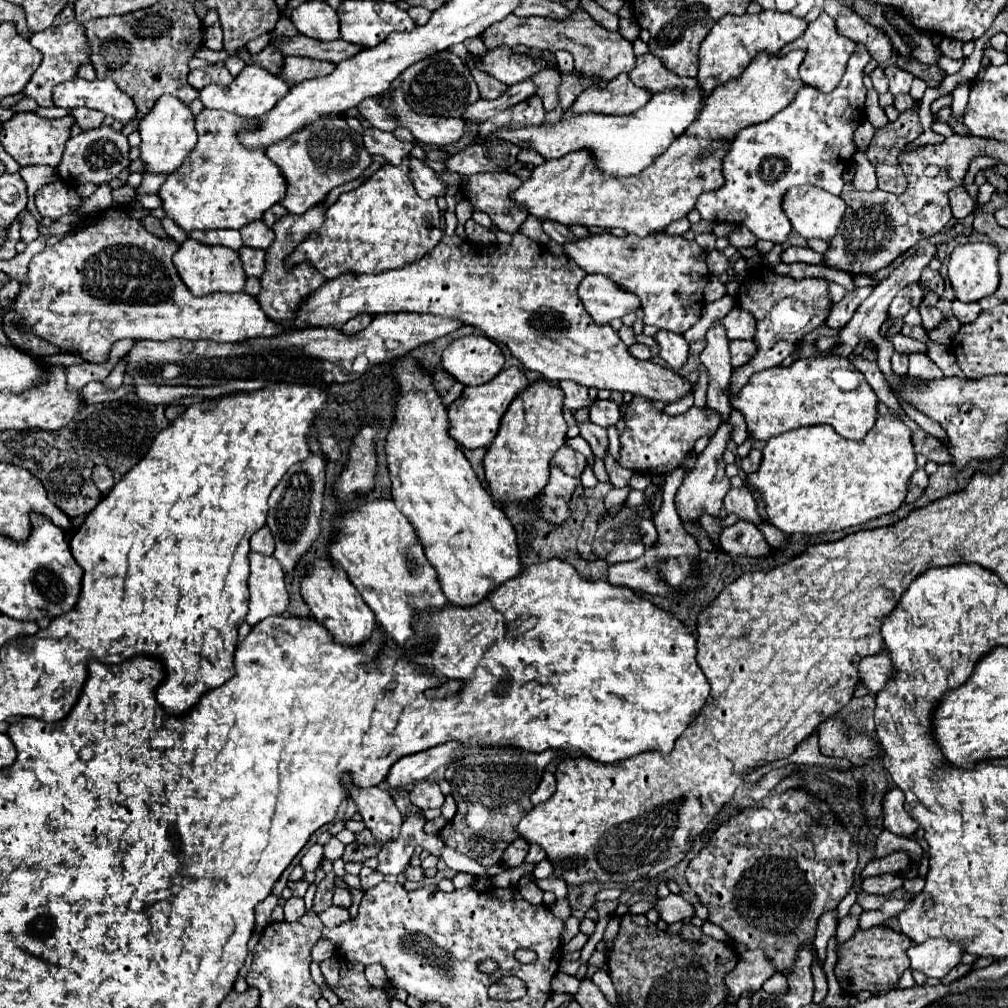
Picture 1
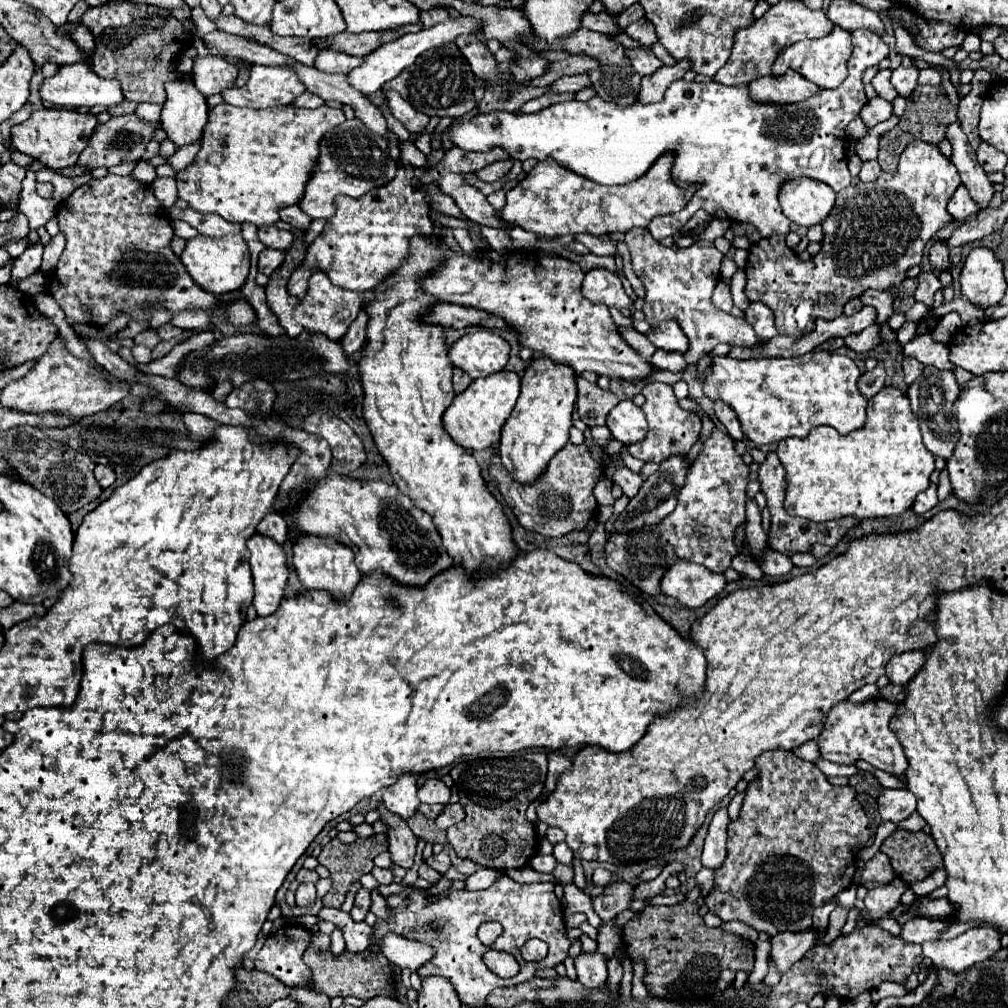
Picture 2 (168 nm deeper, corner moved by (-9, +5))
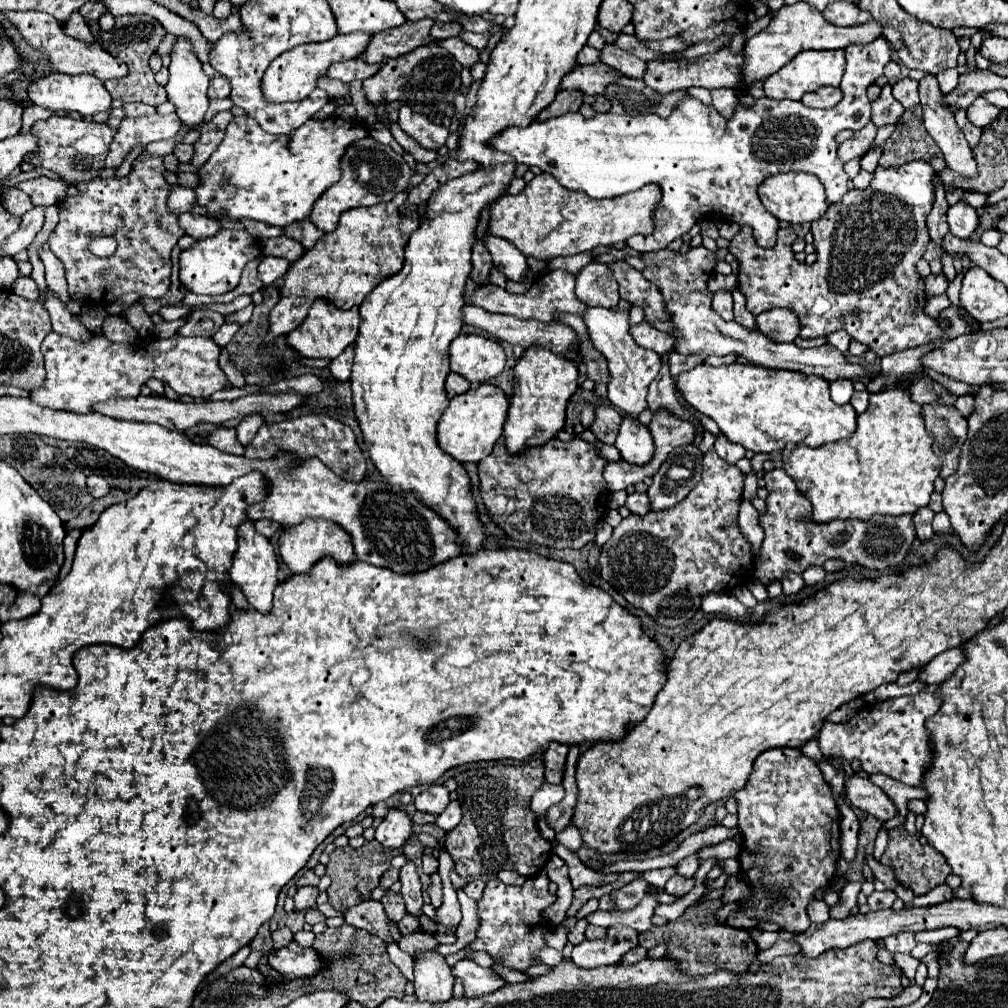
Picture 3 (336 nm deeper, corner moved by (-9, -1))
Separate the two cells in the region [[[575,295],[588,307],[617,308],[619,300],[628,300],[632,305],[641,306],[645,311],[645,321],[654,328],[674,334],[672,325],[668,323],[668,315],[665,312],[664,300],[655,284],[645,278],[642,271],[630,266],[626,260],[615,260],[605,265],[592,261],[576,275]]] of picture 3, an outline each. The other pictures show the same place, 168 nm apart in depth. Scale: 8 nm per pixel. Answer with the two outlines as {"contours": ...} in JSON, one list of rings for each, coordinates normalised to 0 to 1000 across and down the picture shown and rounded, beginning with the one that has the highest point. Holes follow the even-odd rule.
{"contours":[[[[610,258],[603,263],[608,275],[611,276],[615,297],[636,304],[640,309],[640,318],[649,325],[669,331],[667,322],[663,320],[659,298],[650,282],[641,277],[637,269],[625,264],[621,258]]],[[[582,262],[571,273],[570,293],[583,305],[612,306],[615,292],[604,263]]]]}

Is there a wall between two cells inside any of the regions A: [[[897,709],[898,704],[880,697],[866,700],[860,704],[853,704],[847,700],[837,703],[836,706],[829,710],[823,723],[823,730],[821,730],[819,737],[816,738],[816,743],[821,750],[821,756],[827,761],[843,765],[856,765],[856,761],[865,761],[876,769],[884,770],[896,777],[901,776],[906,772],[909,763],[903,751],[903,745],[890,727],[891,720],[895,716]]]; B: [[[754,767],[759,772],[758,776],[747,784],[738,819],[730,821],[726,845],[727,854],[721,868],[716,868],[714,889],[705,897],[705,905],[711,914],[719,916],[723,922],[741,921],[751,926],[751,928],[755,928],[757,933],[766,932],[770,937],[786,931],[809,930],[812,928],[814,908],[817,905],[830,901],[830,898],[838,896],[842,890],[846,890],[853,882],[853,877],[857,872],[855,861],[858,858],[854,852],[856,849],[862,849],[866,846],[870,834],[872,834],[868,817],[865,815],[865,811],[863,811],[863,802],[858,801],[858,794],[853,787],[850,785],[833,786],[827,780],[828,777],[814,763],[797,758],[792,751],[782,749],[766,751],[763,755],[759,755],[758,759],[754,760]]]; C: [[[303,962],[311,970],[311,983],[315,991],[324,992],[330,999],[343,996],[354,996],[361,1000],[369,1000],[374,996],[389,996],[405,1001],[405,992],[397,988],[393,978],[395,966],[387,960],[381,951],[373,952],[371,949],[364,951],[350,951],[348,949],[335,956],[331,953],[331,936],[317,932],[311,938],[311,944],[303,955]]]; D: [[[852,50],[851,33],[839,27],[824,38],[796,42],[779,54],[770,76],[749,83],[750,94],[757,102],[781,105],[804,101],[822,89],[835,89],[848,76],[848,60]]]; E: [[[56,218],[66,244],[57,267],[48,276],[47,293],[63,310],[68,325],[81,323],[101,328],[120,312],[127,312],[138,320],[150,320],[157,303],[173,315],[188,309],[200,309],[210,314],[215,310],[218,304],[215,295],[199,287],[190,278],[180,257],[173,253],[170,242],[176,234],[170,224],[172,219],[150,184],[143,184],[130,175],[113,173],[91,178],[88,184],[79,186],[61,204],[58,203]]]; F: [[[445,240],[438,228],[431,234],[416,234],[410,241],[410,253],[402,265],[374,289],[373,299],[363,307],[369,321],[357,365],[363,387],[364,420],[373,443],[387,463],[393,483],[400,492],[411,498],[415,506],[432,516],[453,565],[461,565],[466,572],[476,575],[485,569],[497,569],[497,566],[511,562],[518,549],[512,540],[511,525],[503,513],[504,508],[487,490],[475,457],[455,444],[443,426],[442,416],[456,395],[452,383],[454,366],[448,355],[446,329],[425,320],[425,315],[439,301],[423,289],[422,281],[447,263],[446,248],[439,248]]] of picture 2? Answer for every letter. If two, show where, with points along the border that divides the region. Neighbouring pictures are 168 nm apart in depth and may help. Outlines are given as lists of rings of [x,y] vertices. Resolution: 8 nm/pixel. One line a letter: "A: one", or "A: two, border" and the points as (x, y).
A: one
B: one
C: one
D: two, border (771, 75), (780, 76), (790, 68), (822, 88)
E: one
F: one

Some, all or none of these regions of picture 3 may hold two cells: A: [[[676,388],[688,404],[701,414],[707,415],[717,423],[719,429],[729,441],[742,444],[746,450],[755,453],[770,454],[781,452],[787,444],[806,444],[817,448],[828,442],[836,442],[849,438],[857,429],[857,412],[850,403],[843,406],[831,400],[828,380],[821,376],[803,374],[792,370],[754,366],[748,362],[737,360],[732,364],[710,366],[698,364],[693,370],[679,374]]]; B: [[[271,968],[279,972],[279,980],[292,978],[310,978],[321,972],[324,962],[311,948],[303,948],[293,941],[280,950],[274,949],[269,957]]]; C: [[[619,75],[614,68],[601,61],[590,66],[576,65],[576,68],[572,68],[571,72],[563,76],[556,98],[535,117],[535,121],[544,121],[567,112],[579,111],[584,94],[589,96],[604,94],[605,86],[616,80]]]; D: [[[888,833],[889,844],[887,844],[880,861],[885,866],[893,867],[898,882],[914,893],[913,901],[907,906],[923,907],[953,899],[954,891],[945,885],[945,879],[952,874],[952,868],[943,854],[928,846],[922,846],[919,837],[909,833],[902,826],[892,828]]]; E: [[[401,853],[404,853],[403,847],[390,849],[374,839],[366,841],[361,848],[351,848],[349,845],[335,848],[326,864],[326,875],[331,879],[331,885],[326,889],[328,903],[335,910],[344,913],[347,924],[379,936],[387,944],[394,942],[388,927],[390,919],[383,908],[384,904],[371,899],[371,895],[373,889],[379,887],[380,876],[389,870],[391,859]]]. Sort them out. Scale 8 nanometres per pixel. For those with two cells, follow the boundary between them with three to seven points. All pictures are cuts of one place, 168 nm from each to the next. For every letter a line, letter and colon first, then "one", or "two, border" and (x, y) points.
A: one
B: one
C: two, border (558, 91), (562, 89), (579, 89), (584, 93)
D: two, border (944, 883), (933, 887), (925, 893), (914, 895)
E: two, border (370, 899), (365, 899), (343, 912)

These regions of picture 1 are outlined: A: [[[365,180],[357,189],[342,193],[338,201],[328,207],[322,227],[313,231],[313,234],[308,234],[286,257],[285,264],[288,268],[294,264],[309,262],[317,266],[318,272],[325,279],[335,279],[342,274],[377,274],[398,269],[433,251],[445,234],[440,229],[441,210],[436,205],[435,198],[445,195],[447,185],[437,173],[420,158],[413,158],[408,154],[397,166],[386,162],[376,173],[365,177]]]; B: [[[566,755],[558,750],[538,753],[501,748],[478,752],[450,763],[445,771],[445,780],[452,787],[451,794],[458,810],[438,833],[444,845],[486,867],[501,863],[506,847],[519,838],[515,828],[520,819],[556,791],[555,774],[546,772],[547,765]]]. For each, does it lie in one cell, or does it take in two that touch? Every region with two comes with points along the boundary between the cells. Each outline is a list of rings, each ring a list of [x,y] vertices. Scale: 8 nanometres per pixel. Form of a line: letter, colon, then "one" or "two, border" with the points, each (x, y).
A: two, border (411, 156), (408, 174), (410, 182), (420, 197), (429, 200), (434, 199)
B: two, border (545, 771), (530, 796), (530, 802), (533, 805)

